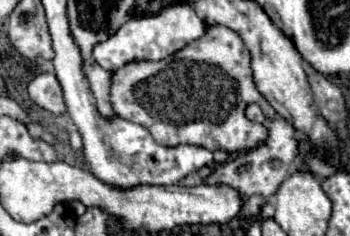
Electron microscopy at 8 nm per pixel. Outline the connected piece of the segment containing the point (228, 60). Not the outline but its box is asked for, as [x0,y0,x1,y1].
[110,26,278,152]

